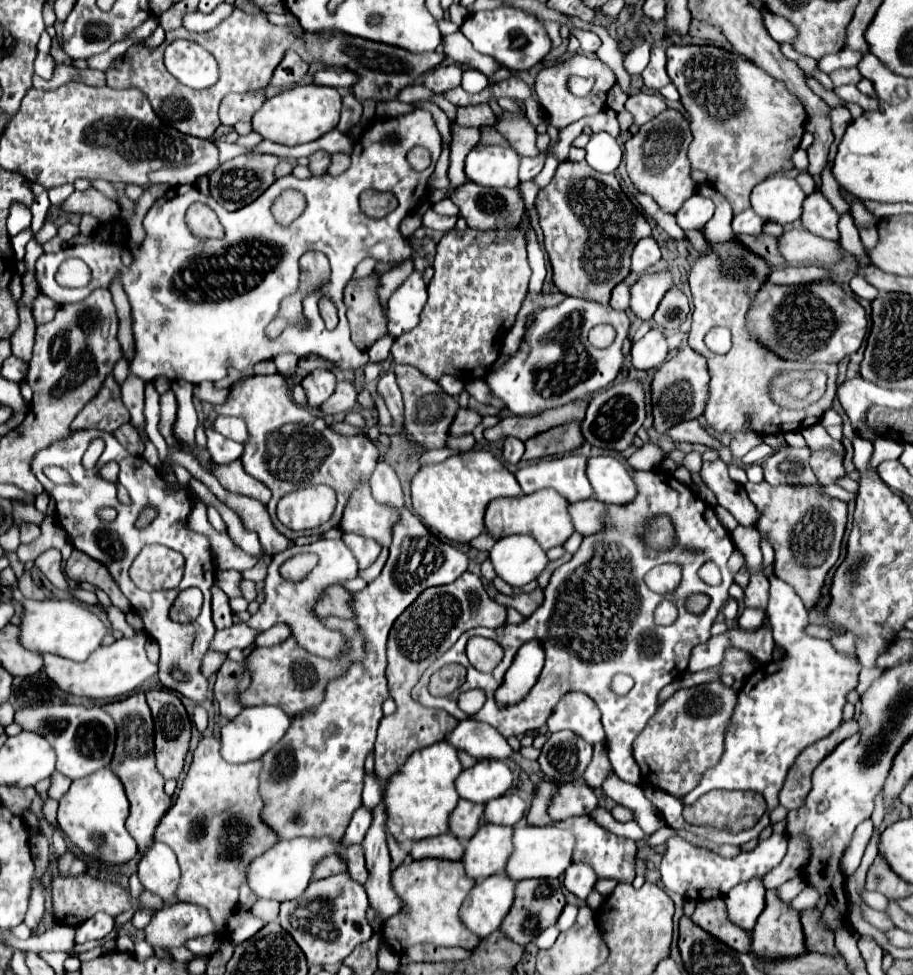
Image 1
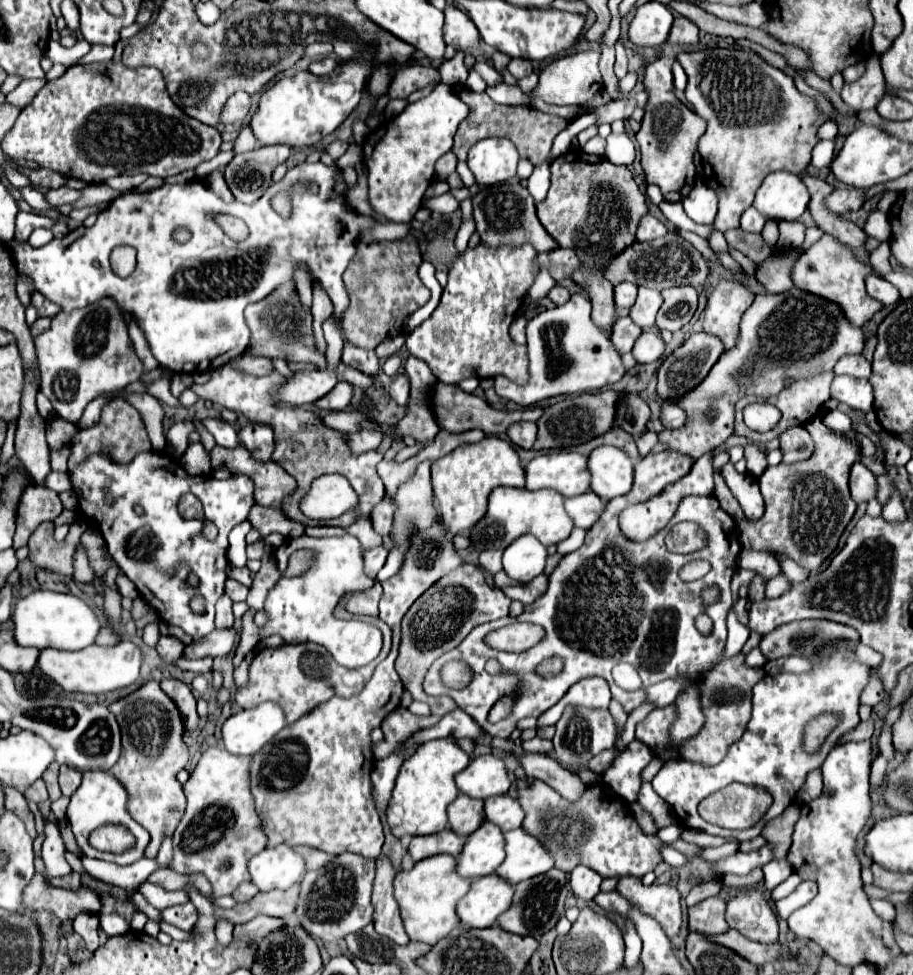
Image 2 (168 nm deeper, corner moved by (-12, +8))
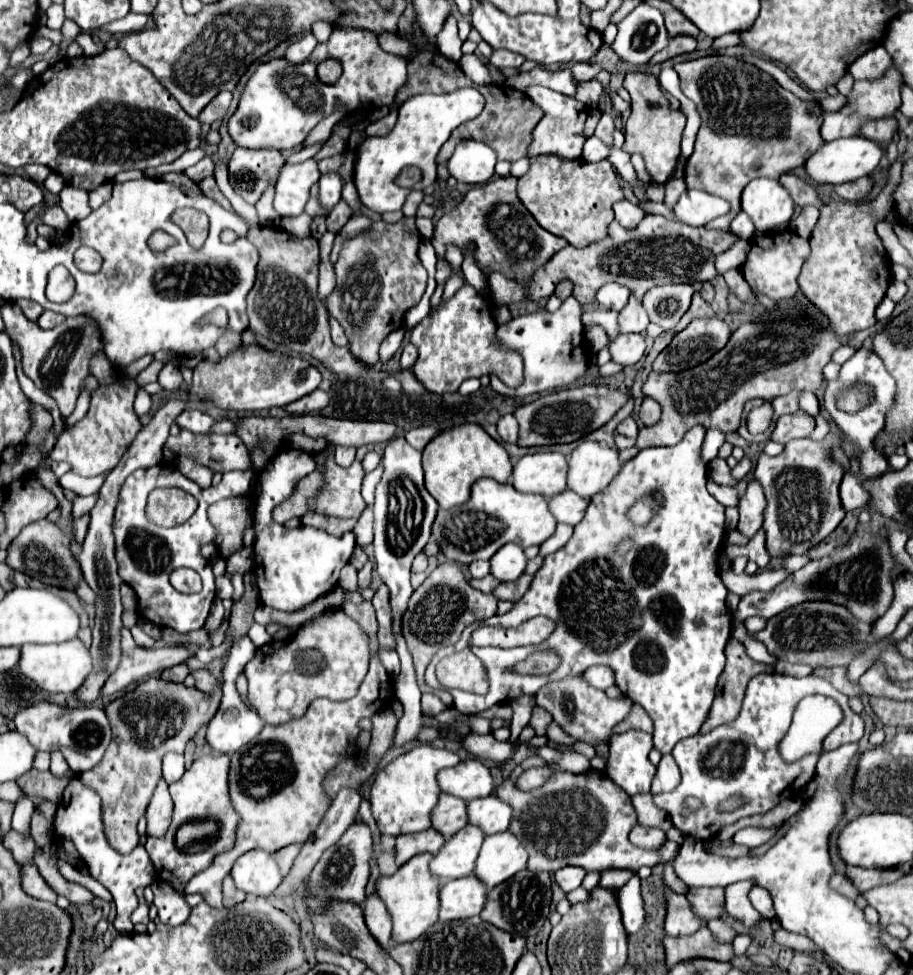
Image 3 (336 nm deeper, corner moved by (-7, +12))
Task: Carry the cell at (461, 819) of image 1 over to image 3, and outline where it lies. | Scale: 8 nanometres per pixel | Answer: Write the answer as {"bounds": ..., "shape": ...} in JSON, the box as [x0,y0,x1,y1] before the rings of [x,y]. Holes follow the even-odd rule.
{"bounds":[432,793,468,839],"shape":[[[442,793],[440,801],[436,803],[436,809],[432,809],[432,829],[436,829],[448,839],[456,831],[460,831],[466,823],[468,823],[466,801]]]}

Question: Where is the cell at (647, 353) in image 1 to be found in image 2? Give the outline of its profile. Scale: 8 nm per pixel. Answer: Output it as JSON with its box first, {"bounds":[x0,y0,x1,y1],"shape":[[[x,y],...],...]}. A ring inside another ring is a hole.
{"bounds":[633,331,665,363],"shape":[[[643,331],[633,347],[633,355],[637,363],[655,363],[661,359],[663,351],[665,351],[663,339],[653,331]]]}

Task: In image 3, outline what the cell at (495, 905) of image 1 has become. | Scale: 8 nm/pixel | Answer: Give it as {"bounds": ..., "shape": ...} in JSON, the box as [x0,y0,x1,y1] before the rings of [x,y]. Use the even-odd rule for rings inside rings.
{"bounds":[440,875,486,921],"shape":[[[474,875],[446,881],[440,887],[440,921],[468,919],[482,911],[486,903],[486,887]]]}

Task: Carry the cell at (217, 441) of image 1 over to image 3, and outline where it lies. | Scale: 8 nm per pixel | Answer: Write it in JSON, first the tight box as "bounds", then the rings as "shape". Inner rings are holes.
{"bounds":[176,409,214,435],"shape":[[[186,409],[178,415],[176,423],[180,425],[180,429],[188,429],[192,433],[204,433],[206,435],[210,431],[210,427],[214,425],[214,419],[202,411],[198,411],[198,409]]]}

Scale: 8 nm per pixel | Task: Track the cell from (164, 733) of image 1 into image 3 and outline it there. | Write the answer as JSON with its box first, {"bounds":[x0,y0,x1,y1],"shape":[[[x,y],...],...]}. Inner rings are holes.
{"bounds":[162,663,190,683],"shape":[[[180,663],[180,665],[174,665],[170,669],[164,669],[162,671],[162,679],[164,681],[174,681],[174,683],[184,683],[184,679],[186,679],[188,673],[190,673],[188,665],[186,663]]]}

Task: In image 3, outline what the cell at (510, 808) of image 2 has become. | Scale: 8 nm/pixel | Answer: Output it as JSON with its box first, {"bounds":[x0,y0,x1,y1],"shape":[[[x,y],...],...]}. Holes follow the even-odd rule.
{"bounds":[468,795,512,835],"shape":[[[496,795],[474,799],[468,803],[468,821],[484,831],[484,835],[506,831],[512,819],[512,807]]]}

